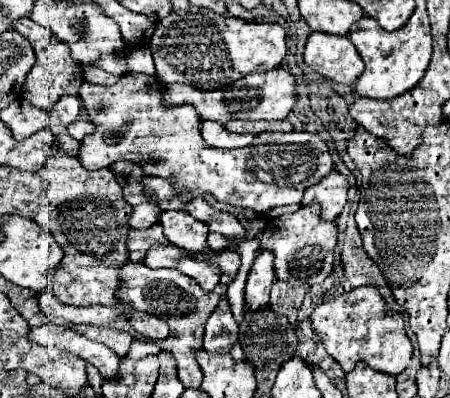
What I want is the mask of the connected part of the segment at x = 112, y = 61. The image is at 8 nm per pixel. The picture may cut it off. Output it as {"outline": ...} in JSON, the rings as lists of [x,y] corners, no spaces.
{"outline":[[[103,55],[99,67],[113,73],[113,75],[123,75],[127,71],[125,57],[121,57],[121,55]]]}

